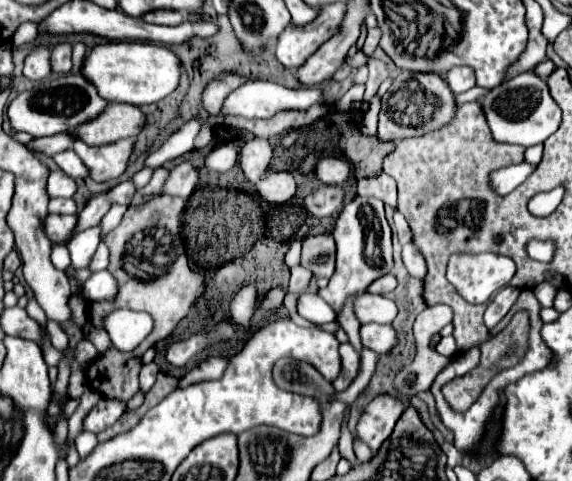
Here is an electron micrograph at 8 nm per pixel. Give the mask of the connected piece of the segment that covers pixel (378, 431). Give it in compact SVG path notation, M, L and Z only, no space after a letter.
M377 395L363 411L359 423L357 423L357 435L371 447L371 451L377 451L381 443L391 435L395 421L405 411L405 405L395 399L393 395Z

